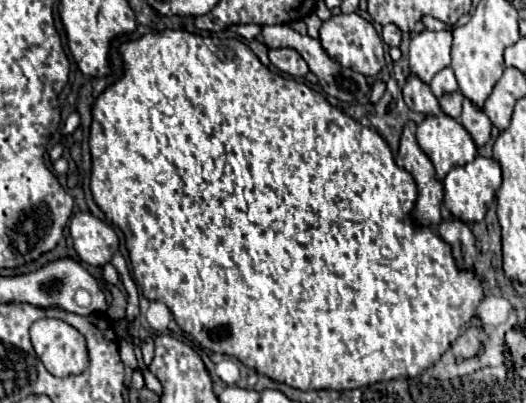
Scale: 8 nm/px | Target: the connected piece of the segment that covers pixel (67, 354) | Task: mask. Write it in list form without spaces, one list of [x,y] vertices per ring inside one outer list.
[[[35,321],[31,325],[31,343],[45,369],[55,377],[79,375],[89,365],[85,337],[65,321]]]

